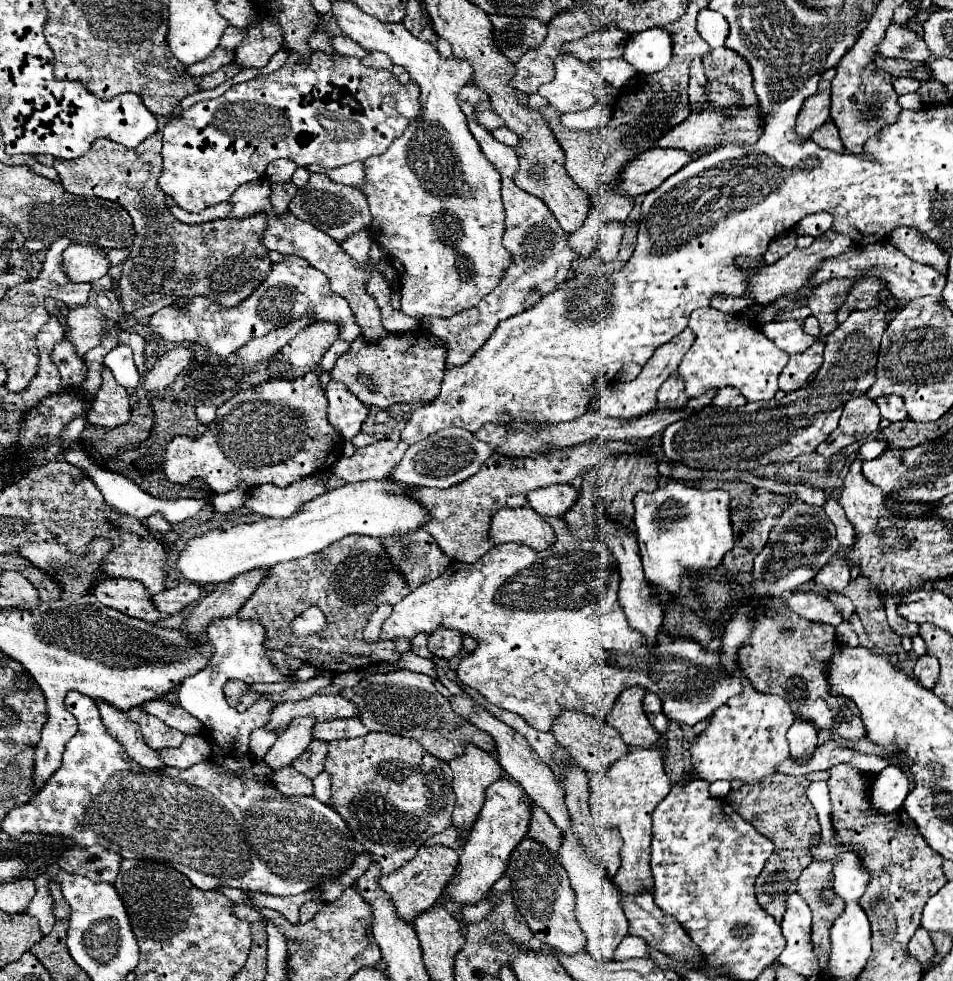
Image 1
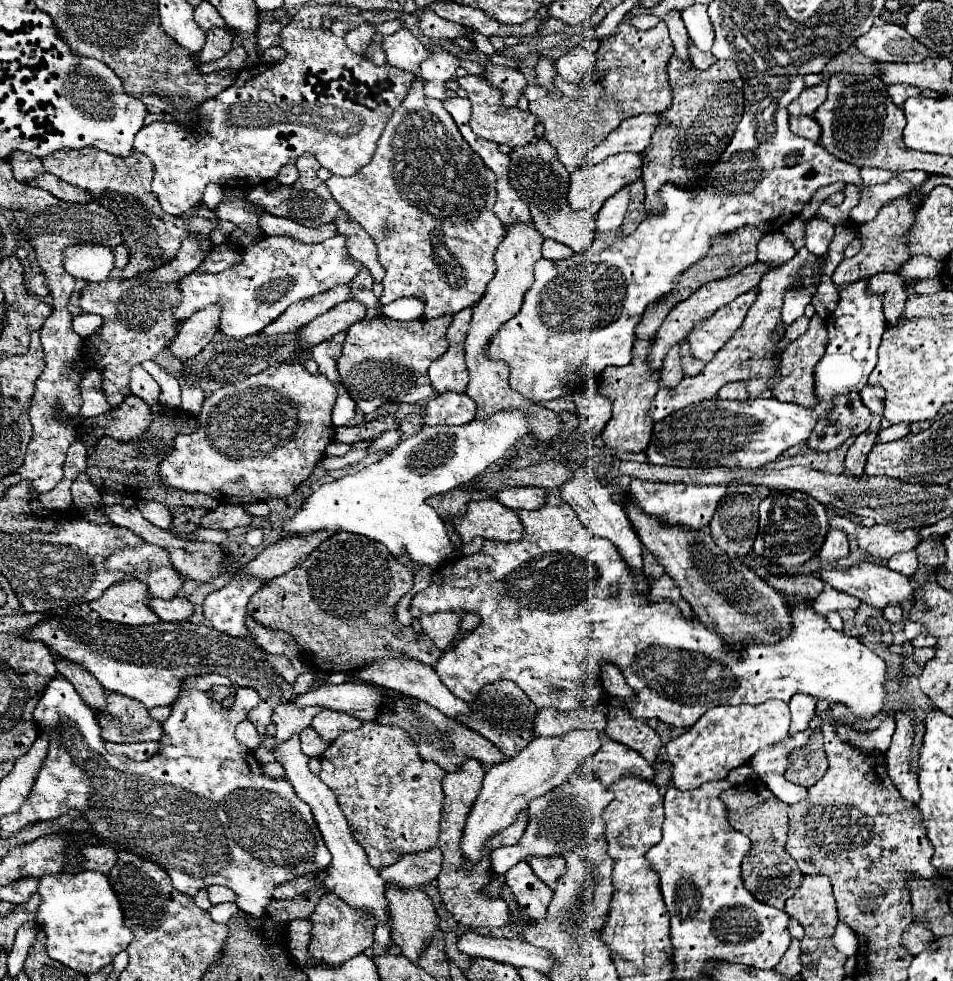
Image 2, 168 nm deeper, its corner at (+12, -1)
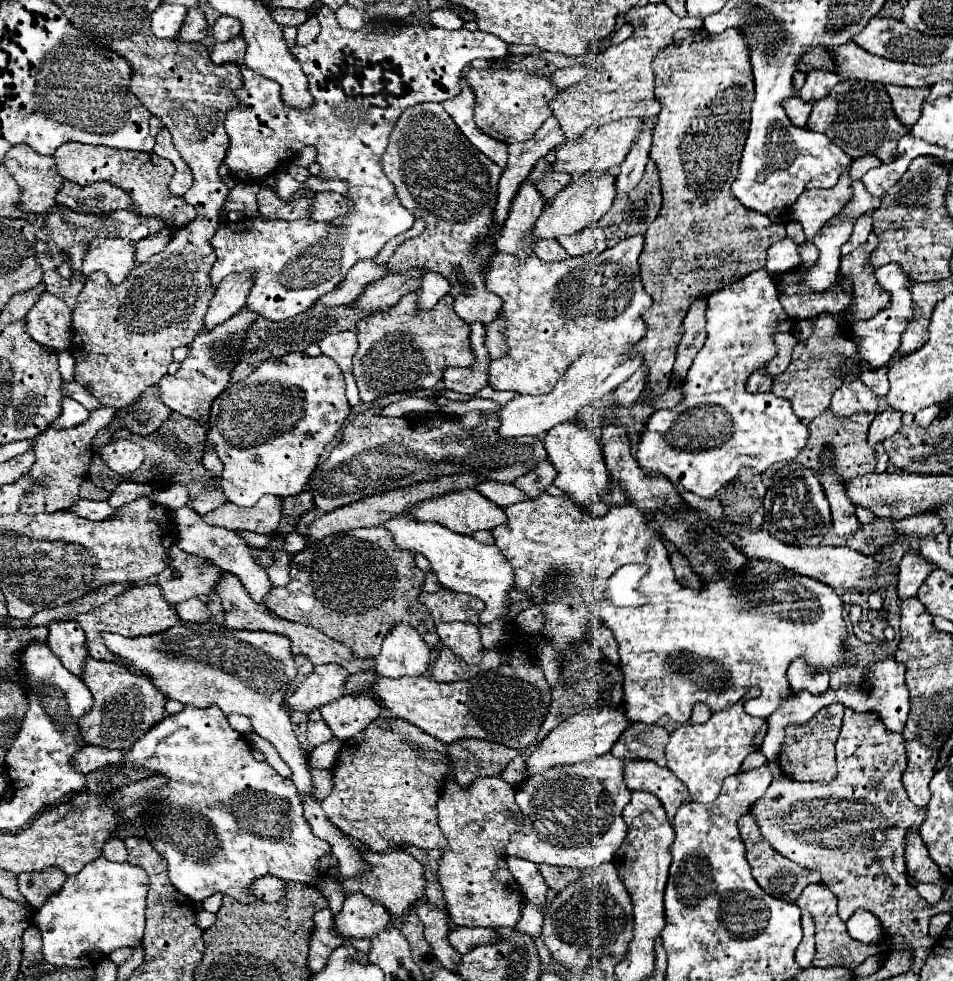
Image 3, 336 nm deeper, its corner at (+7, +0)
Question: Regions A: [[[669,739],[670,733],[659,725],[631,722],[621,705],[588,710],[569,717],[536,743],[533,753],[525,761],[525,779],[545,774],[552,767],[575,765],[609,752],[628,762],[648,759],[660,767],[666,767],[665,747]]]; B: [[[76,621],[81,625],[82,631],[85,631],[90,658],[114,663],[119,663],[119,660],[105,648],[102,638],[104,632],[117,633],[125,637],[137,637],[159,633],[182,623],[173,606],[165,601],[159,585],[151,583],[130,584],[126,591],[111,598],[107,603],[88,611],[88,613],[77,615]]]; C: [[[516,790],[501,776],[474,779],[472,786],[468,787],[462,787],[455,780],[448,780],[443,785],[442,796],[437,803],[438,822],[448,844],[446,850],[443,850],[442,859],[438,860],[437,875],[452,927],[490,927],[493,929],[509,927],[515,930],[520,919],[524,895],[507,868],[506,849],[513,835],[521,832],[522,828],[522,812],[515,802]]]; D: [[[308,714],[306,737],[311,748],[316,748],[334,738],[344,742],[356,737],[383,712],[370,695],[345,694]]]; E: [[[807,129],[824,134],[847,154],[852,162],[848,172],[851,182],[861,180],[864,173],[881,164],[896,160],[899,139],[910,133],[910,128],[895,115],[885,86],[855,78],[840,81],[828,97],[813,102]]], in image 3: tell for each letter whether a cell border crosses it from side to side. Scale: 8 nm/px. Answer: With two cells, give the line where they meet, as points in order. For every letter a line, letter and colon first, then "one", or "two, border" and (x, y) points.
A: two, border (631, 722), (612, 744), (610, 752)
B: one
C: one
D: two, border (319, 710), (320, 717), (334, 737)
E: two, border (851, 160), (865, 154), (870, 154), (882, 163)

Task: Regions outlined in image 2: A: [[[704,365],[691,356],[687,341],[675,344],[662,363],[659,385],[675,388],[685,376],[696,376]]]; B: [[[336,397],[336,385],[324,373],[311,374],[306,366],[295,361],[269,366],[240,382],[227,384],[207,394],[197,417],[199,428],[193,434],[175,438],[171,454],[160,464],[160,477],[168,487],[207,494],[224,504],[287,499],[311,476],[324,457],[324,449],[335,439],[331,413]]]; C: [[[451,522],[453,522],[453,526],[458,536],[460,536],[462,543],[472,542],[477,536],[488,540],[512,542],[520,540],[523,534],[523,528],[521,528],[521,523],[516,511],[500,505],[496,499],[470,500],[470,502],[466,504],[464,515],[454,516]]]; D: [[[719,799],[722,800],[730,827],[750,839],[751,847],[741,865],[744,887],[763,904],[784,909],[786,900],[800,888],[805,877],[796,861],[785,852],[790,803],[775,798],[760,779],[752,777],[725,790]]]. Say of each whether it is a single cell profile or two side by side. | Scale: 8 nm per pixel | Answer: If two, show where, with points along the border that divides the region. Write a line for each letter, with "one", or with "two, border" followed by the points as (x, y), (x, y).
A: two, border (681, 343), (680, 358), (684, 377)
B: one
C: one
D: one

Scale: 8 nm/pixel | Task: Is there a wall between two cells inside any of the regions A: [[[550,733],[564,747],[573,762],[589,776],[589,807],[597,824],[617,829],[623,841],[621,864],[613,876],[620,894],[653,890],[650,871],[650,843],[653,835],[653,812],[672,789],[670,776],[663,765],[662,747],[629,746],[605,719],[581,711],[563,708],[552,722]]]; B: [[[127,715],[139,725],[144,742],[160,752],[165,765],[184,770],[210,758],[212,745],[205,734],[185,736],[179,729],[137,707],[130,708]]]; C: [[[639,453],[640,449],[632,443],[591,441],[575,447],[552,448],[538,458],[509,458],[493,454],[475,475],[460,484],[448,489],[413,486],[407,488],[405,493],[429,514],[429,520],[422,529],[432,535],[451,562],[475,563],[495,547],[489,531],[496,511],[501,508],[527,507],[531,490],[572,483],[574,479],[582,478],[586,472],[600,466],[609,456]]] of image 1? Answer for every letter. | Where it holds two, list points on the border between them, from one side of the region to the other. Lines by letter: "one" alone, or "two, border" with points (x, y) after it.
A: two, border (628, 745), (625, 753), (617, 758), (603, 775), (599, 777), (594, 773), (588, 775)
B: two, border (185, 736), (177, 747), (163, 748), (159, 751)
C: one

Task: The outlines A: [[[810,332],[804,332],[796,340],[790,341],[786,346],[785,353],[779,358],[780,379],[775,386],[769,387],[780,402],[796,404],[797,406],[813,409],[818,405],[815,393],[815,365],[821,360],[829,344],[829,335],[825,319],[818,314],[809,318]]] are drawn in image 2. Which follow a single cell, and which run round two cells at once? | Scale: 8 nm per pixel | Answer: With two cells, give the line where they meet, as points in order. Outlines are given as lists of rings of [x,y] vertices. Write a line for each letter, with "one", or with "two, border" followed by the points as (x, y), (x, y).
A: one

